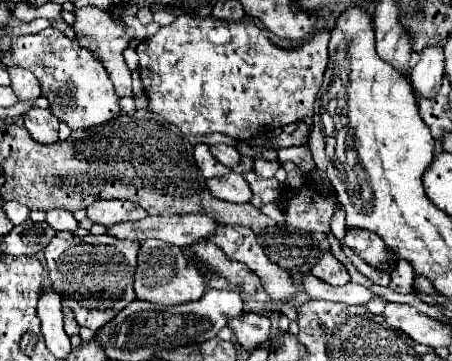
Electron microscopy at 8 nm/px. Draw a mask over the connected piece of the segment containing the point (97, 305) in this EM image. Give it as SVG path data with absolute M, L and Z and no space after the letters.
M86 234L82 238L76 236L68 240L54 236L52 242L44 248L52 288L74 310L76 322L80 326L98 332L136 298L132 284L134 284L138 250L140 242L116 240L106 234L102 236Z

